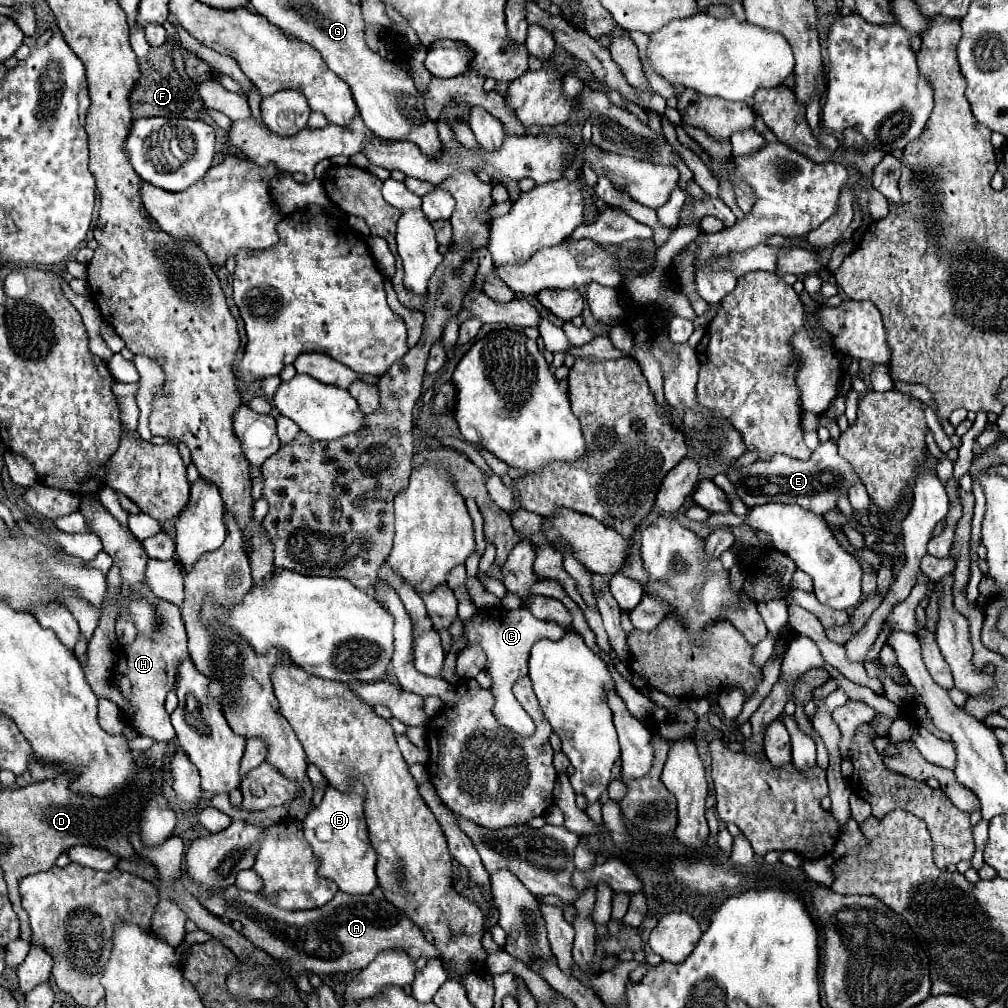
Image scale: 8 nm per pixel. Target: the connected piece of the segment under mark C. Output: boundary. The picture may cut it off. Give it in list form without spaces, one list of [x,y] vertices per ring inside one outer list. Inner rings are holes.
[[[490,607],[490,609],[478,609],[470,619],[466,619],[462,631],[464,631],[462,637],[452,637],[450,651],[458,655],[460,651],[464,651],[470,645],[480,645],[484,649],[484,653],[486,653],[484,671],[492,679],[492,689],[490,689],[494,695],[492,713],[496,715],[498,723],[512,729],[518,735],[524,737],[532,735],[535,731],[534,721],[516,701],[516,697],[512,693],[512,685],[520,677],[528,675],[528,655],[530,655],[532,645],[540,639],[562,639],[568,633],[568,629],[560,627],[558,623],[540,621],[540,619],[532,617],[532,613],[526,607],[520,607],[516,611],[508,611],[504,607]]]

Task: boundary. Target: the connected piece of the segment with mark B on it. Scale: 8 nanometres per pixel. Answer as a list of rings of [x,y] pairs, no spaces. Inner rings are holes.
[[[354,783],[348,791],[326,787],[324,799],[304,819],[304,837],[312,845],[320,859],[320,875],[332,879],[340,891],[350,895],[366,895],[376,885],[376,853],[368,841],[368,829],[364,819],[366,791],[362,783]]]

